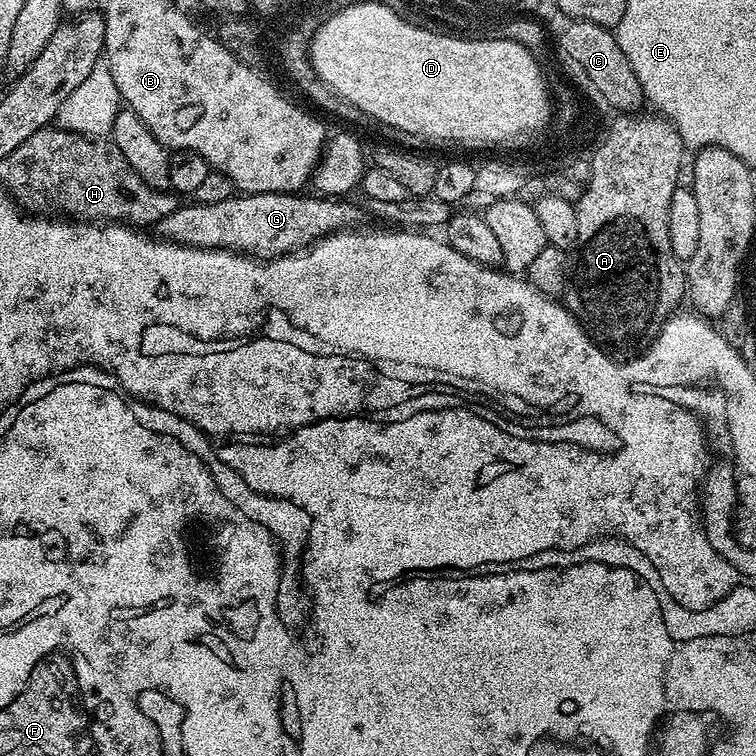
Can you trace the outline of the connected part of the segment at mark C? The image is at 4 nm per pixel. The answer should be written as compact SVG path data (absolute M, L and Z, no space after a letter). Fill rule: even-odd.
M574 20L565 23L560 37L555 37L556 56L564 63L566 71L572 75L572 80L580 88L589 88L597 92L606 103L620 114L632 114L645 107L644 91L638 82L638 77L626 62L626 54L622 54L622 46L618 46L616 33L613 29L603 28L594 22Z

